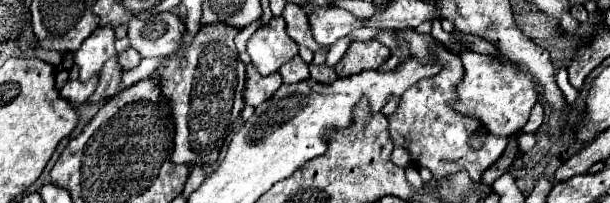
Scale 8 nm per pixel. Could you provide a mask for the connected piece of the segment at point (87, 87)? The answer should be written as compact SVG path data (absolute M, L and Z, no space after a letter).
M90 77L90 81L78 81L78 79L74 79L74 81L68 81L64 87L62 87L62 97L64 99L68 99L70 103L74 103L74 105L80 105L82 101L86 101L88 97L90 97L90 93L96 89L96 85L98 85L98 77Z

